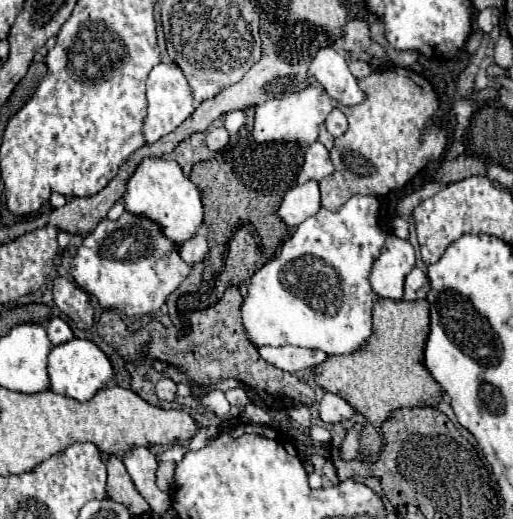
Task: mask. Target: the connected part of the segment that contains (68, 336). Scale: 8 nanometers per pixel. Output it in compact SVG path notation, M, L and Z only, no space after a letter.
M53 317L49 323L47 323L47 335L51 339L53 345L61 345L61 343L67 343L73 339L73 331L71 327L59 319L59 317Z

